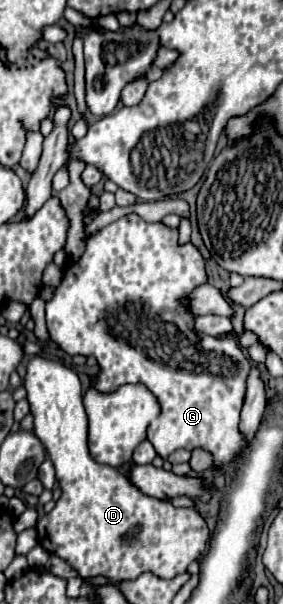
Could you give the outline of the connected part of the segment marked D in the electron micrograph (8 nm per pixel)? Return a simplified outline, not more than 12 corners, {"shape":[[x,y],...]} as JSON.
{"shape":[[27,364],[63,496],[39,544],[81,576],[173,578],[203,554],[193,508],[141,494],[87,448],[77,374]]}

